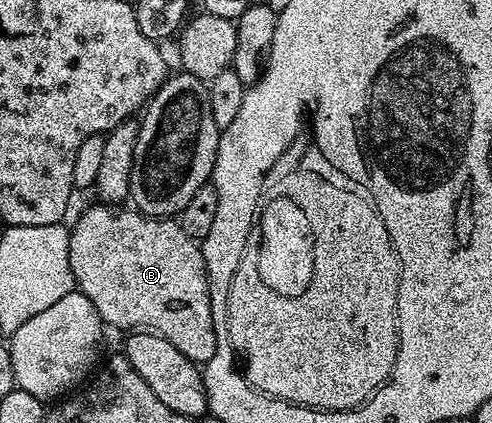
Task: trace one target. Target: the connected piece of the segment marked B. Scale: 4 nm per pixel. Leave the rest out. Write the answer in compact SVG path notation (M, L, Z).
M94 203L72 225L68 259L77 292L92 299L92 307L96 307L109 328L111 325L114 329L125 331L159 333L189 361L205 363L212 359L212 355L216 355L216 331L212 327L210 292L199 242L192 240L177 220L146 217L133 207L121 209L111 208L105 203Z

